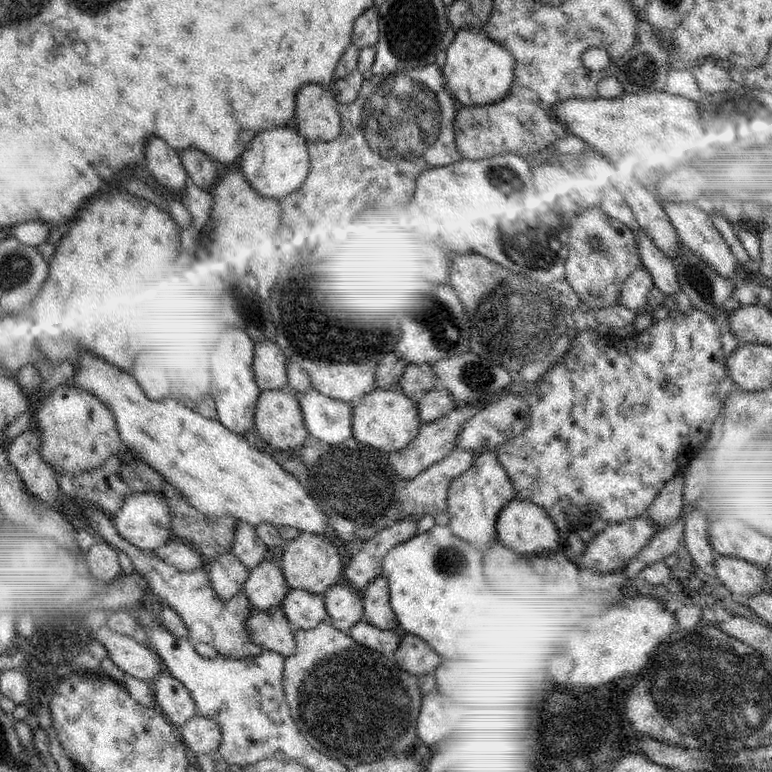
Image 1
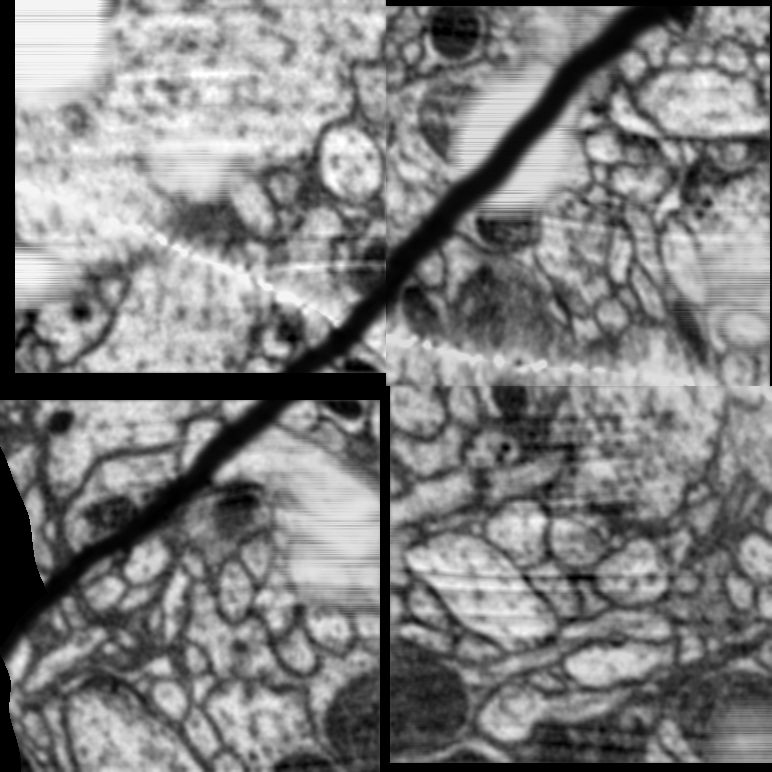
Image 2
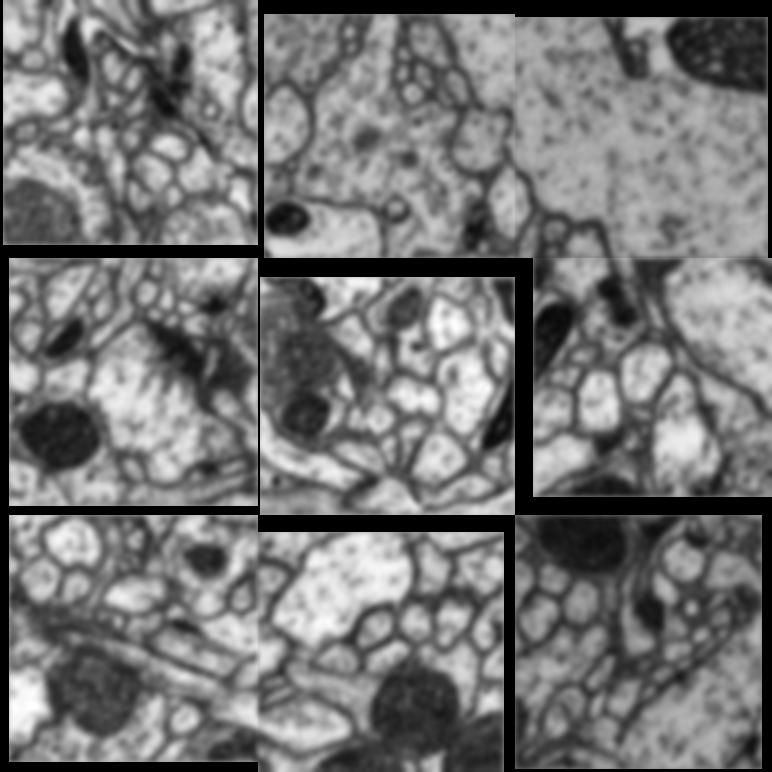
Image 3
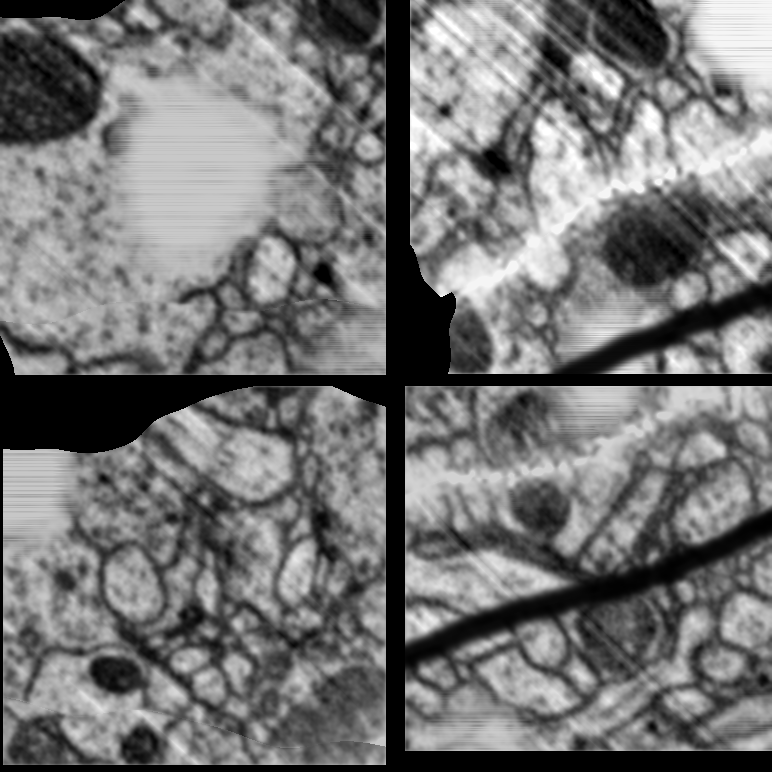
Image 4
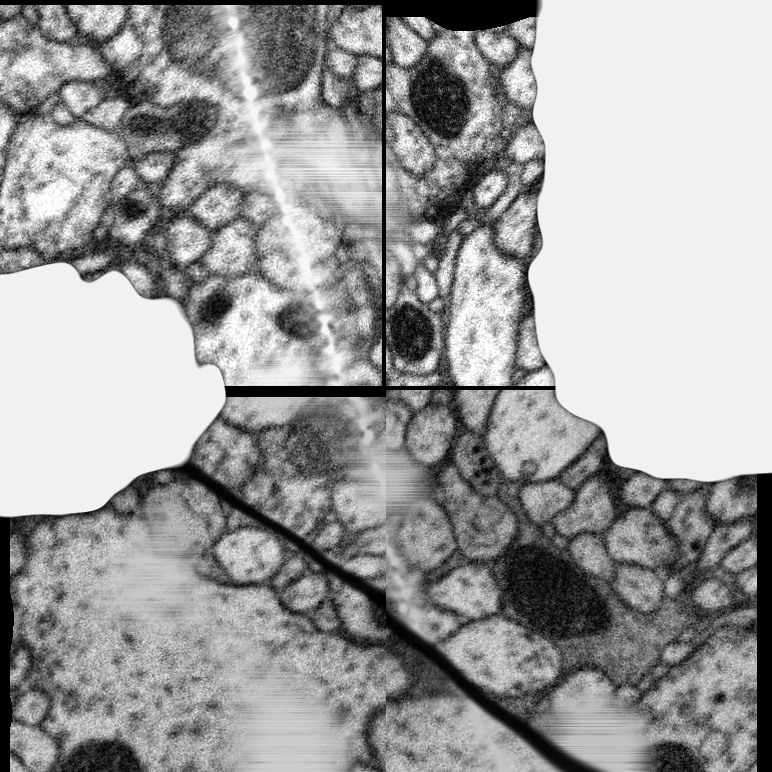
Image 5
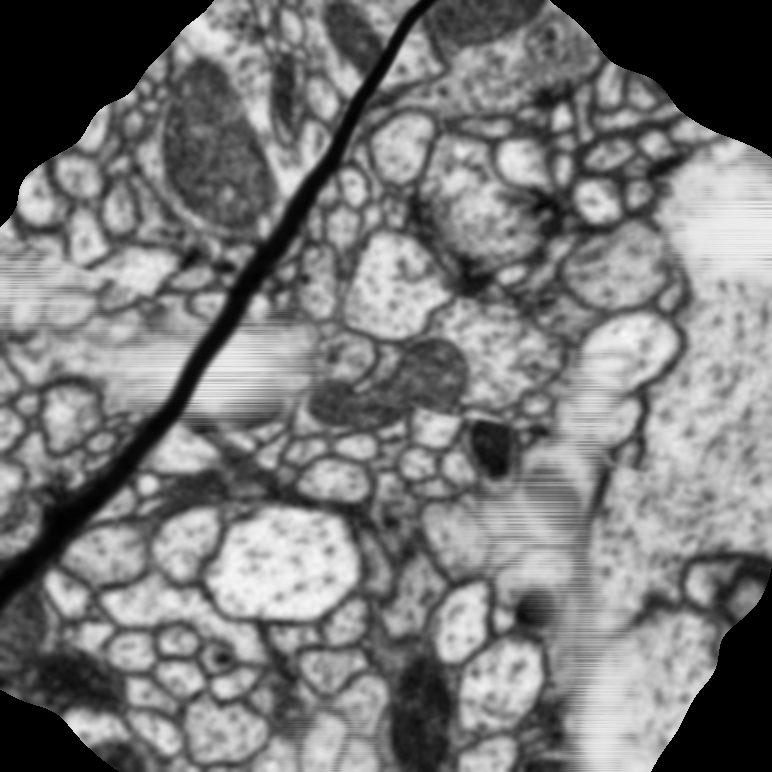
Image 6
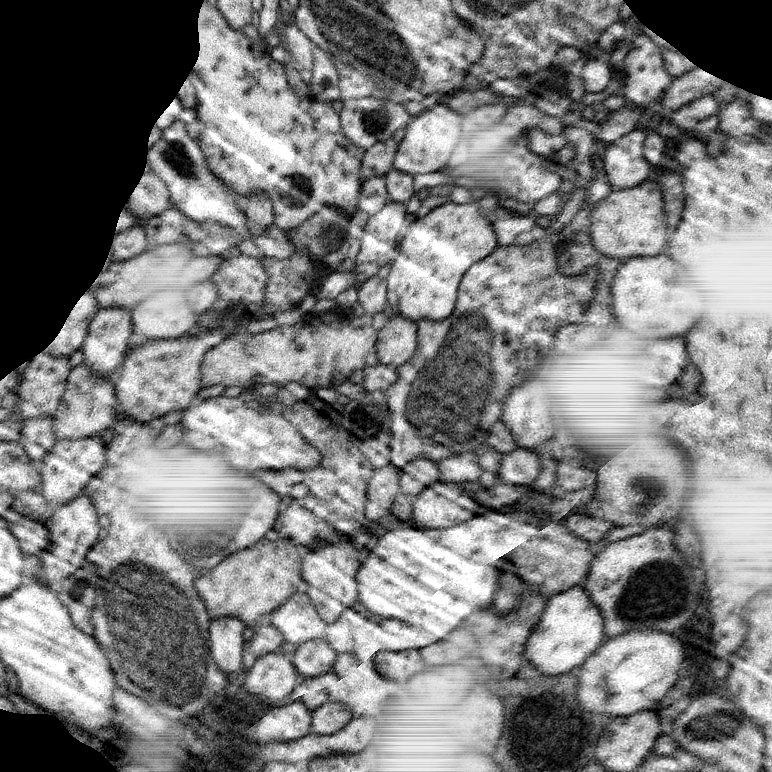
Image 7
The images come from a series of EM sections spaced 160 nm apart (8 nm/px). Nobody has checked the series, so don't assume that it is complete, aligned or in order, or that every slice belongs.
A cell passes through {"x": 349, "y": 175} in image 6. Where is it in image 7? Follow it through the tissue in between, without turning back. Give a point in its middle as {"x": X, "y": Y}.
{"x": 399, "y": 187}

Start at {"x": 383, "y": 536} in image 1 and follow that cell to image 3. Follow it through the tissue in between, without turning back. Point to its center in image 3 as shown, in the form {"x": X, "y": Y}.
{"x": 433, "y": 567}

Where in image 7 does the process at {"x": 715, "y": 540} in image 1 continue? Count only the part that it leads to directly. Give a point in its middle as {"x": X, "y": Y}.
{"x": 72, "y": 530}

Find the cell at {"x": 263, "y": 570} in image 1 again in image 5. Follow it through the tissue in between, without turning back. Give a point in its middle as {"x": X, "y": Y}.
{"x": 640, "y": 536}

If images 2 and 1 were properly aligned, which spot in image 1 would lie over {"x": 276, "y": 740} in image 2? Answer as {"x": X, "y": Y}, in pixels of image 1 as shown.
{"x": 256, "y": 712}

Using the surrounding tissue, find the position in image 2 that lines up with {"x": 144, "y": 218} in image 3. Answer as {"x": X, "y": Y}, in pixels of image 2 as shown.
{"x": 622, "y": 231}

